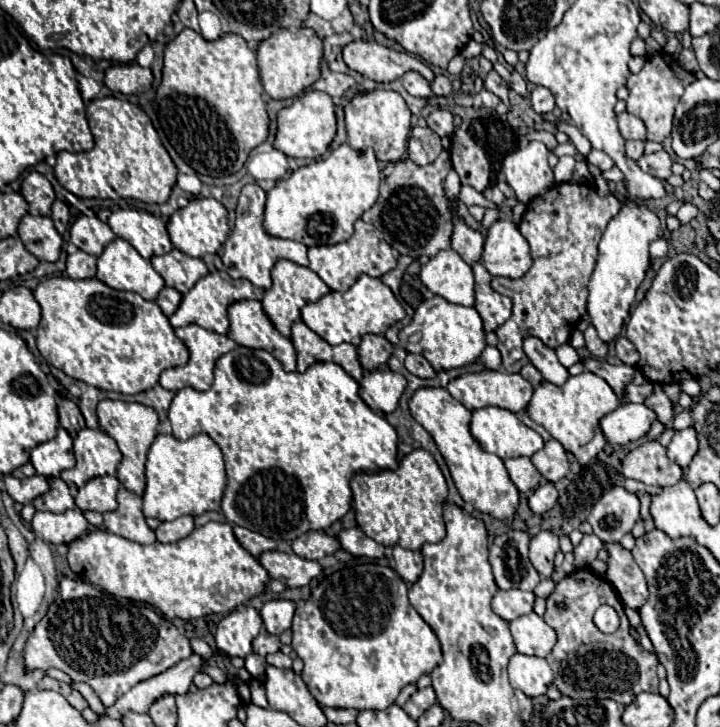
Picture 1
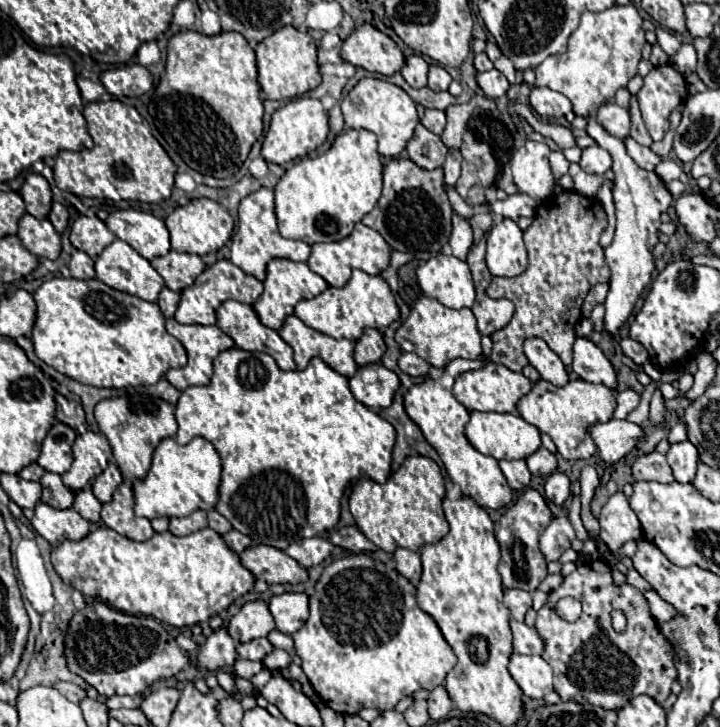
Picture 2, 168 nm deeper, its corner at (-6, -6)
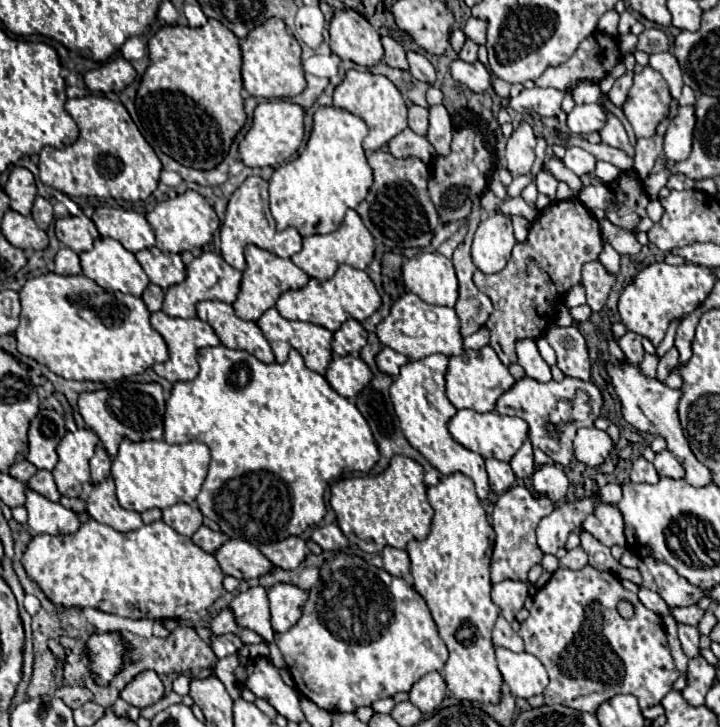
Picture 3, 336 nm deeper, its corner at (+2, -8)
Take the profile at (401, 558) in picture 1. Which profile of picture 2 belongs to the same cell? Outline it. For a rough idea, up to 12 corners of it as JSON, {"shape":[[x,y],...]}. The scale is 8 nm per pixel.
{"shape":[[397,548],[393,560],[397,572],[413,586],[421,580],[421,556]]}

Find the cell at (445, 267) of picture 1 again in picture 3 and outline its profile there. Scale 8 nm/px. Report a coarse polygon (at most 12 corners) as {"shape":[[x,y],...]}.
{"shape":[[419,252],[403,262],[405,288],[427,304],[457,302],[449,258]]}

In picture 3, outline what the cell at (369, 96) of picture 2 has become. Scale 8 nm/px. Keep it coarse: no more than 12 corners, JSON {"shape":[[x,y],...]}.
{"shape":[[347,70],[333,104],[363,118],[365,152],[407,128],[407,104],[381,74]]}

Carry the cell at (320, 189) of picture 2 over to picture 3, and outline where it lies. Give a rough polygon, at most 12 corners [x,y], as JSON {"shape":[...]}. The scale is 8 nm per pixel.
{"shape":[[317,108],[269,180],[279,230],[329,234],[373,184],[367,126]]}

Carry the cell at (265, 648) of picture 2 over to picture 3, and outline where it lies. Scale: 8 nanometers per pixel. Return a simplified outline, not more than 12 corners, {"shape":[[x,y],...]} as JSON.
{"shape":[[235,634],[213,636],[209,646],[217,658],[235,654],[243,644]]}

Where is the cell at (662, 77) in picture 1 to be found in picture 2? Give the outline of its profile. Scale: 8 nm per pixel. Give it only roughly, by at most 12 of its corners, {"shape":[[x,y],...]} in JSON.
{"shape":[[655,66],[637,94],[655,142],[687,98],[687,80],[671,66]]}

